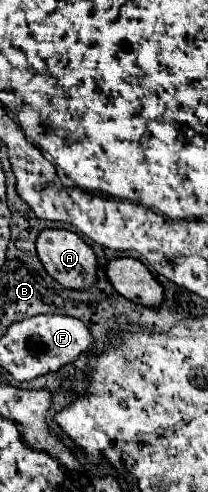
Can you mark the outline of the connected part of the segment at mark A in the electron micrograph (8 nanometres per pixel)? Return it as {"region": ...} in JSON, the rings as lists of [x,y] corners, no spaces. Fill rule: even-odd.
{"region":[[[44,229],[36,239],[36,251],[38,251],[38,257],[44,265],[44,269],[48,271],[48,275],[52,279],[56,279],[62,287],[86,291],[88,287],[96,285],[98,259],[94,255],[92,247],[82,237],[78,237],[76,233],[66,231],[66,229]]]}

